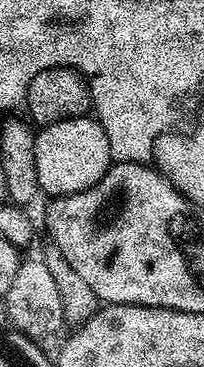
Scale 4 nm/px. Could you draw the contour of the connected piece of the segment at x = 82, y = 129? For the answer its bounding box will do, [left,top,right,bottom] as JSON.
[35,117,113,196]

